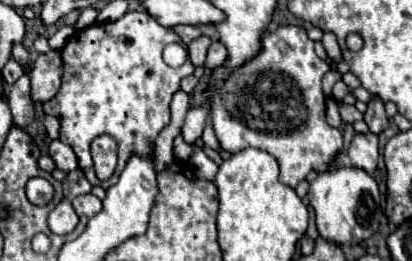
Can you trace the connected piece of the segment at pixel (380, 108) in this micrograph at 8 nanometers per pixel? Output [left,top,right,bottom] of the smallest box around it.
[365,97,389,133]

